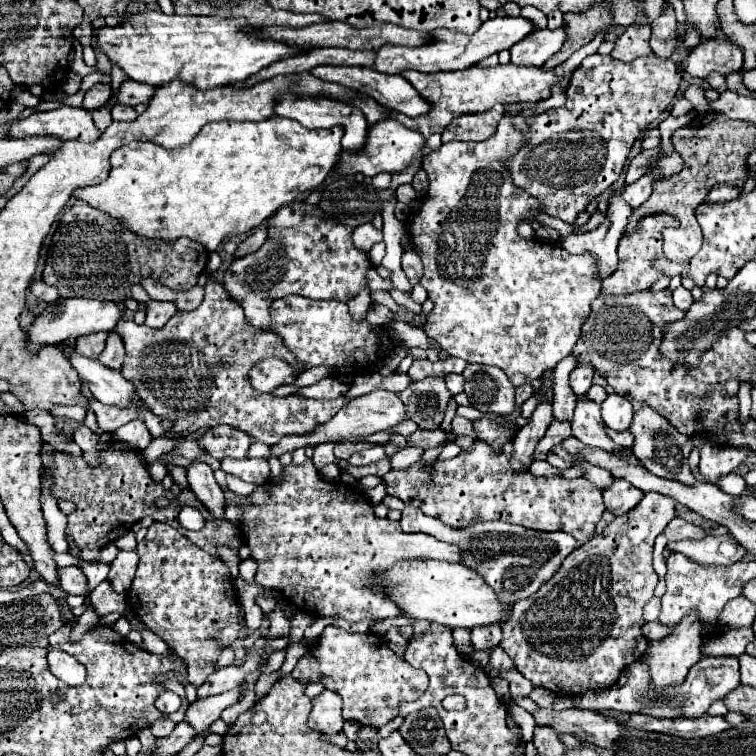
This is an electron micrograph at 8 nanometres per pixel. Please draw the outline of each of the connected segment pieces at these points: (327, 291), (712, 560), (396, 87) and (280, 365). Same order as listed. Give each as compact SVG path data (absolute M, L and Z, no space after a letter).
M304 203L286 205L270 217L268 241L256 253L236 259L230 265L230 269L224 273L224 289L244 309L248 323L264 331L268 331L270 325L270 317L268 317L270 303L290 293L312 297L312 299L338 299L346 303L350 297L354 297L360 291L360 287L366 285L366 271L370 267L368 255L354 249L350 233L352 231L346 229L344 225L336 225L332 221L322 219L322 211L318 211L316 207L308 207Z
M728 533L728 535L708 535L700 541L694 539L686 539L686 541L674 541L666 545L668 551L676 551L676 553L684 553L688 559L696 561L698 565L722 565L728 567L736 561L740 561L746 551L742 549L742 545L738 545L738 541Z
M322 65L318 69L312 69L312 75L322 79L322 81L338 83L338 85L344 85L348 89L356 89L360 93L366 93L372 99L376 99L380 105L384 105L386 109L404 113L408 117L426 115L432 107L426 99L420 97L420 93L402 75L384 75L384 73L378 73L378 71L372 71L372 69L364 69L364 67L330 67L330 65Z
M270 357L270 359L256 363L250 369L250 383L256 391L270 393L280 385L294 383L298 375L300 375L300 369L296 369L292 363L288 363L284 359Z

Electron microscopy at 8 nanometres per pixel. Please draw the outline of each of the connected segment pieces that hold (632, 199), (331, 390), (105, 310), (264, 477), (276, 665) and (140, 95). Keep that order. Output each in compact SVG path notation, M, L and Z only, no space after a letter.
M644 175L640 177L636 183L630 183L630 185L624 185L624 189L620 191L620 197L624 201L628 201L628 205L634 209L638 205L642 205L648 195L652 193L652 183L658 179L658 175Z
M326 377L314 385L298 389L302 397L310 397L310 399L332 399L332 397L340 397L346 391L348 391L348 385L340 383L340 379L336 377Z
M74 297L74 299L60 299L50 303L32 323L28 331L28 347L32 351L38 351L44 345L60 345L66 341L74 341L80 335L88 335L94 331L112 331L118 321L122 319L126 307L114 301L100 301L100 299L84 299L84 297Z
M226 457L226 461L222 463L222 471L232 473L248 483L254 483L254 485L260 485L260 483L268 481L268 477L270 477L270 465L264 457L262 459L246 457L240 461L236 461L234 457Z
M285 650L275 651L272 654L270 654L266 662L262 666L262 673L269 674L273 671L279 670L285 659L285 655Z
M126 79L126 81L120 85L120 91L118 91L116 101L122 103L122 105L134 107L134 105L138 105L138 103L148 103L154 91L156 91L154 85L140 85L138 81Z

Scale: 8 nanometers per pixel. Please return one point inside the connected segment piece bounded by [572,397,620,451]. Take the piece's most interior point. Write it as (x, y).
(587, 424)

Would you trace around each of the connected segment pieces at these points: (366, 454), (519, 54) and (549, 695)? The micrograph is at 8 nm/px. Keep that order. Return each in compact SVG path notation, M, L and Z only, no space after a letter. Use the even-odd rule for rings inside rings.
M372 445L372 447L368 447L368 449L362 449L362 451L354 453L354 455L348 459L348 463L350 463L350 465L356 465L356 467L366 467L366 465L370 465L370 463L376 463L376 461L384 459L384 457L386 457L384 445Z
M558 27L554 31L540 29L512 45L510 55L516 65L544 65L552 55L556 55L566 43L566 29Z
M534 688L529 697L541 708L552 707L555 699L554 693L544 688Z

